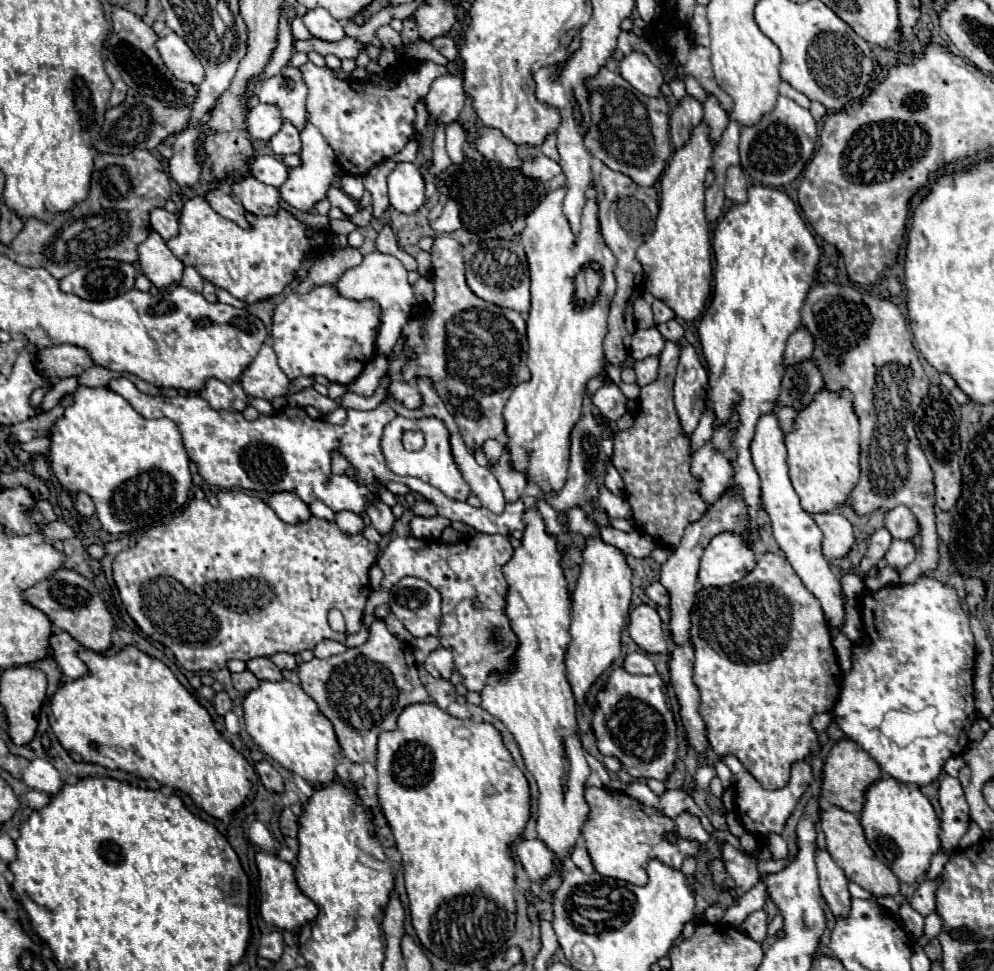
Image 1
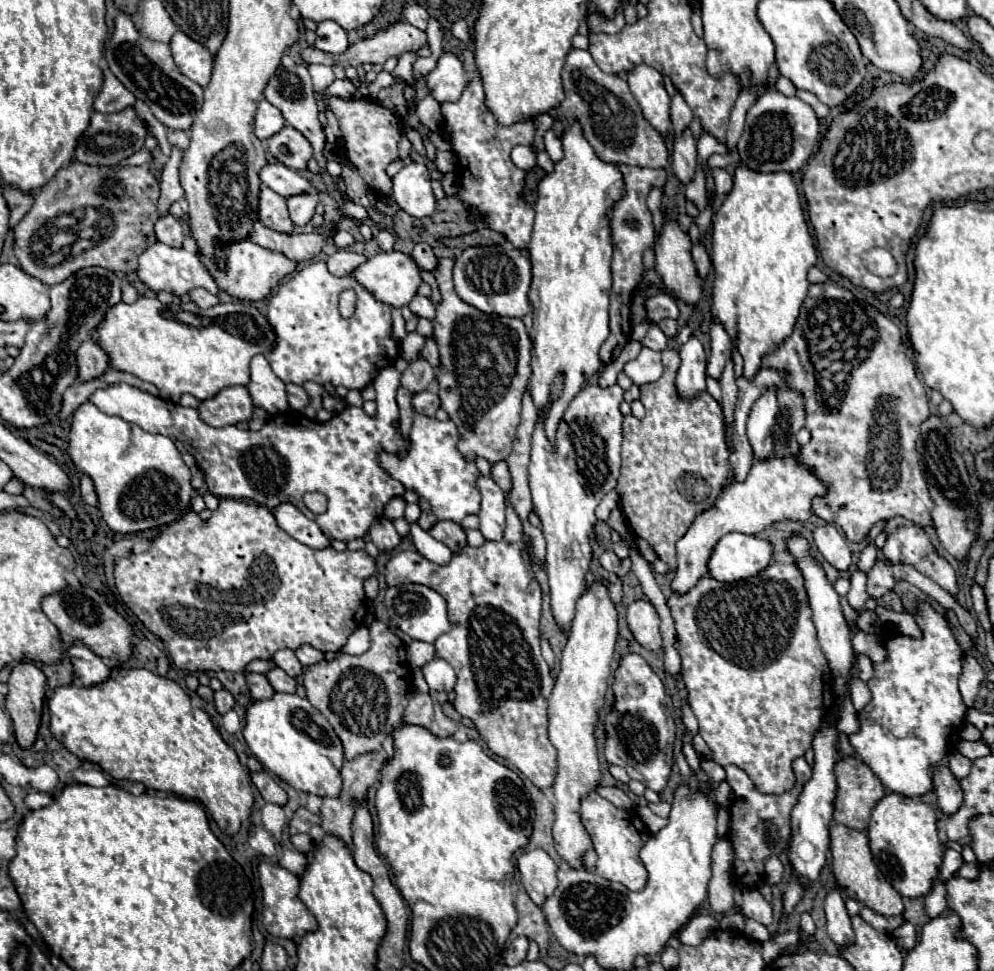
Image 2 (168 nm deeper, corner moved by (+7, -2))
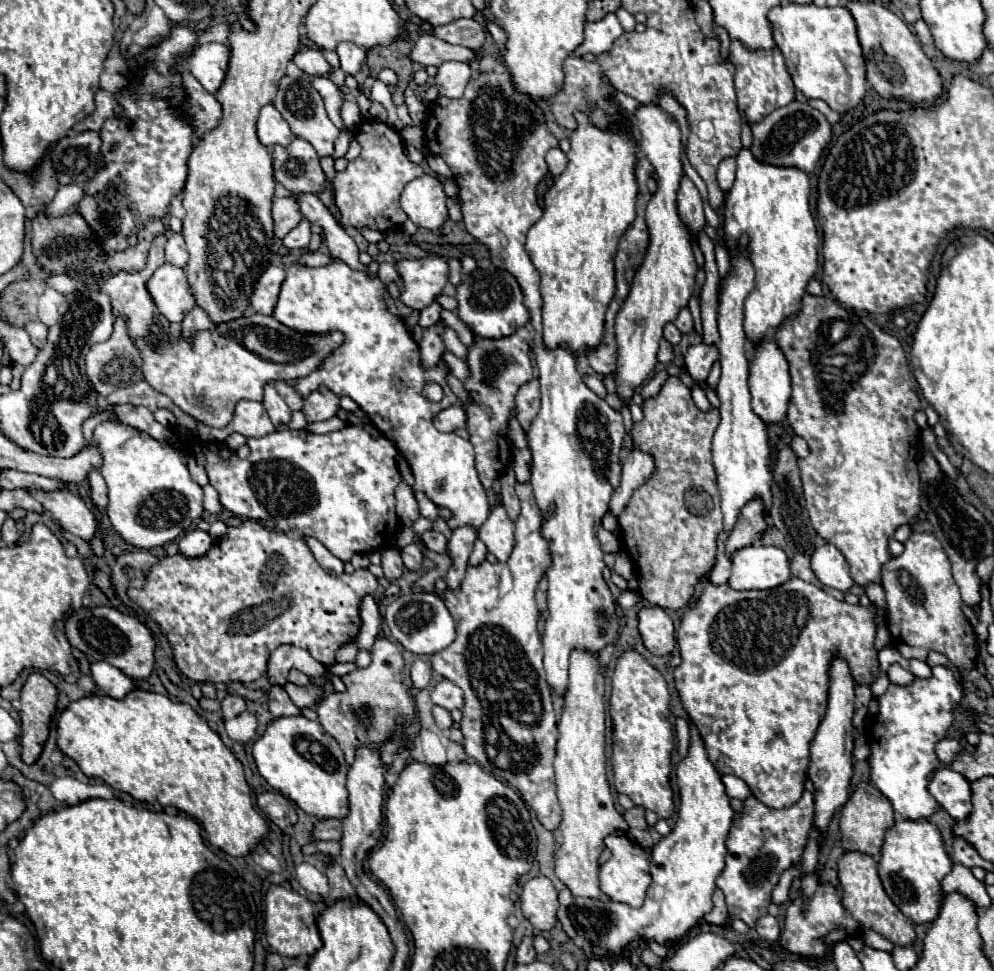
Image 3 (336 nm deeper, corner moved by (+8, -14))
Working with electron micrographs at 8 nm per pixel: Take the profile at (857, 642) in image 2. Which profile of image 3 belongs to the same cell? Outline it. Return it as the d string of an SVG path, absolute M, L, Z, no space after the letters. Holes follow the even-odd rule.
M898 663L893 664L888 669L888 678L891 683L898 685L910 685L914 681L914 675L906 669L902 669Z

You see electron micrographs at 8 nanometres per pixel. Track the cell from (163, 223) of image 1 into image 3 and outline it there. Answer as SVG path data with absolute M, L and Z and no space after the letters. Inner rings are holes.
M172 233L166 243L166 261L176 267L186 267L188 251L184 245L184 237L180 233Z

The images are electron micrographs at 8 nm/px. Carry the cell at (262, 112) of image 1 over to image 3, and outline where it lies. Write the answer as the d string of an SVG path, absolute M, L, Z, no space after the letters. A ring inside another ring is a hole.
M266 105L260 111L260 117L258 117L258 139L266 147L270 147L270 145L288 145L294 139L286 119L280 115L280 111L274 105Z

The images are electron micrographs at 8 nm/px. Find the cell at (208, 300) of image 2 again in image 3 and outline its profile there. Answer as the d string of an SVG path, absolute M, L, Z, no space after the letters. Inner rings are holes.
M194 307L186 315L186 319L182 321L182 335L184 335L184 339L192 339L196 333L200 333L204 329L210 329L210 327L212 327L212 323L210 323L208 315L204 313L204 309Z

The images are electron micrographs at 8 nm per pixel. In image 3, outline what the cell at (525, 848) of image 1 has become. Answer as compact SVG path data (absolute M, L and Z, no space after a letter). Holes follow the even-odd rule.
M530 879L520 895L520 909L538 931L550 931L556 925L558 911L558 893L550 879Z

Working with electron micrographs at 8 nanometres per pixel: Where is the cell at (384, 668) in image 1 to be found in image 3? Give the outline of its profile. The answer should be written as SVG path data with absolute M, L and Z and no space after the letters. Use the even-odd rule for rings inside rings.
M376 639L370 665L342 677L346 693L330 693L318 701L318 721L324 731L338 741L348 763L352 763L356 745L382 743L390 735L396 721L400 721L400 715L402 719L410 719L414 715L414 699L402 681L402 667L404 659L400 647L388 639Z

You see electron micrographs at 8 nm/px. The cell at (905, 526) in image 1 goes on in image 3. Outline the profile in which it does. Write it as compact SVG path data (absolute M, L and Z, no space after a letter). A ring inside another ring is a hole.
M914 531L904 543L904 553L890 559L882 571L888 603L888 631L892 645L904 659L926 661L930 651L946 655L956 667L972 669L978 659L978 637L962 613L962 599L950 571L950 561L934 533Z

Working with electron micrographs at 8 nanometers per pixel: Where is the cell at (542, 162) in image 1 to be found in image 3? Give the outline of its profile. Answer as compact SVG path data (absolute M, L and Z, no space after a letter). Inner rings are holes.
M552 149L546 155L546 163L548 163L552 175L560 175L568 165L568 157L566 157L566 153L562 149Z

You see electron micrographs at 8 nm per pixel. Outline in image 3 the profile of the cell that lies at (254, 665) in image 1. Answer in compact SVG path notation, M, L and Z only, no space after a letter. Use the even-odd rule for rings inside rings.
M310 683L306 687L298 687L298 685L288 685L284 687L286 693L290 695L290 699L300 707L314 707L318 703L318 699L322 697L324 693L324 687L322 685L316 685L316 683Z

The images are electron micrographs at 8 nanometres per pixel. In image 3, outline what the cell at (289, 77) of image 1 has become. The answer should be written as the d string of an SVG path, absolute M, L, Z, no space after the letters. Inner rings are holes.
M284 77L280 81L280 89L276 93L276 99L274 99L274 107L284 115L284 119L288 121L292 133L300 139L306 139L314 145L316 153L320 157L326 157L326 155L332 155L334 151L334 141L336 137L340 135L340 129L330 121L326 109L324 109L324 101L320 97L320 93L310 85L310 81L306 77L302 79L290 79L290 77Z

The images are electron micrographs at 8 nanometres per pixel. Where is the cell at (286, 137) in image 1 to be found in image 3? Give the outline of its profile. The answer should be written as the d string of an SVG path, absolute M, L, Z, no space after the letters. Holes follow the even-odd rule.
M294 139L290 145L274 145L274 179L294 195L322 193L326 177L320 167L320 157L304 139Z

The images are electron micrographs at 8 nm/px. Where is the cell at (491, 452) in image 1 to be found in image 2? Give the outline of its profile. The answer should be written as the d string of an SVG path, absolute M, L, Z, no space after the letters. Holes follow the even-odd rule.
M497 461L491 465L491 479L503 489L509 491L509 469L505 461Z

